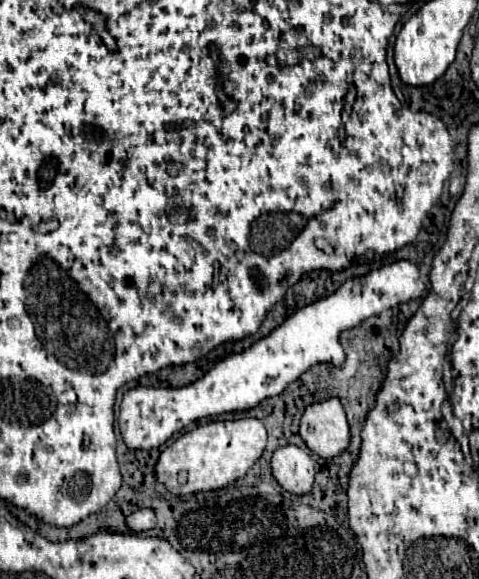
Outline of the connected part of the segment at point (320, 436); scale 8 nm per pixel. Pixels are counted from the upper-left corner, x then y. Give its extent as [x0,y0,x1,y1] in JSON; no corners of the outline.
[300,399,350,459]

